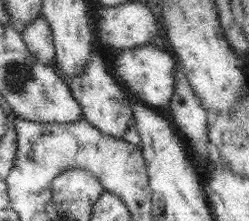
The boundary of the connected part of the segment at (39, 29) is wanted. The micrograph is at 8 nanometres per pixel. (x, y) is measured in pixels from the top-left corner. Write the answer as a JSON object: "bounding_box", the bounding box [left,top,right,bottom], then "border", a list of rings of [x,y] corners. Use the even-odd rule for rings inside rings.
{"bounding_box":[20,16,55,64],"border":[[[41,16],[21,27],[20,33],[26,48],[38,62],[49,64],[55,58],[55,46],[50,25]]]}

